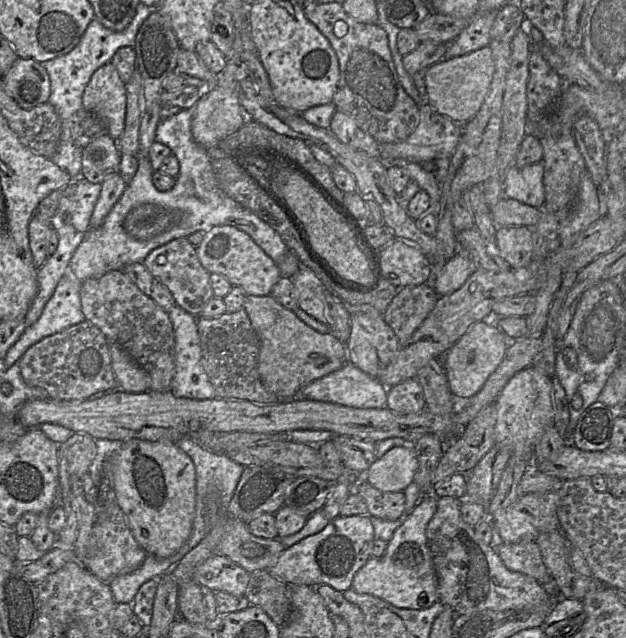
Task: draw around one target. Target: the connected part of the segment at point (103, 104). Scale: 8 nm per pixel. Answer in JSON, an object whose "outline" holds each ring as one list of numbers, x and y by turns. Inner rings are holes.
{"outline":[[111,61,92,74,82,95,82,107,103,121,112,139,118,140,123,134,126,88]]}

